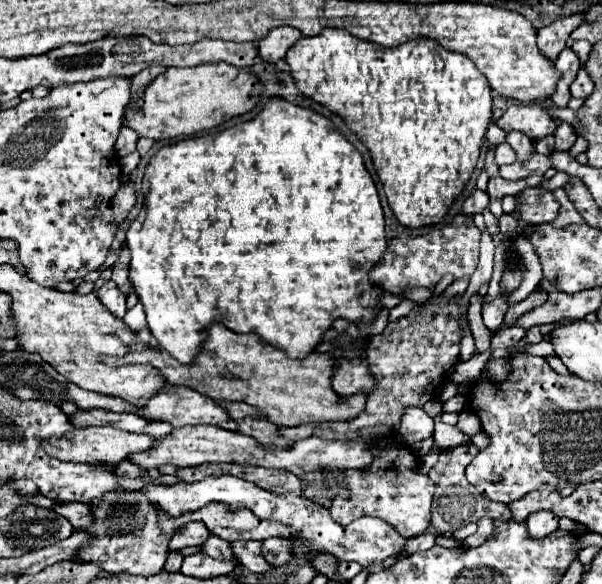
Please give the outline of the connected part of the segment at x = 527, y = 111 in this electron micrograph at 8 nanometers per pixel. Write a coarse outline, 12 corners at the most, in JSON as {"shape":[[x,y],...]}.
{"shape":[[540,104],[510,106],[496,124],[540,140],[556,122]]}

